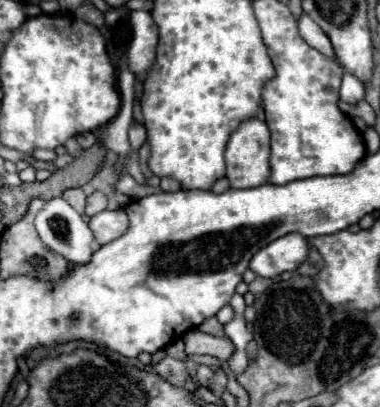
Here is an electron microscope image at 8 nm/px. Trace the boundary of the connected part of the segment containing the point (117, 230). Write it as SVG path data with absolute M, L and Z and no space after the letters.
M103 210L99 214L95 214L93 218L89 218L89 228L95 236L97 244L107 244L115 238L119 238L129 226L127 214L123 210Z

